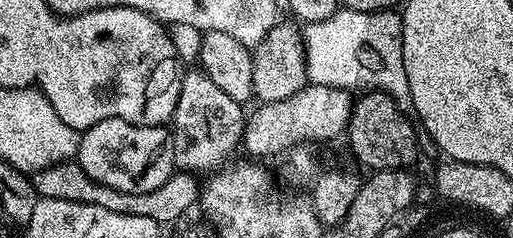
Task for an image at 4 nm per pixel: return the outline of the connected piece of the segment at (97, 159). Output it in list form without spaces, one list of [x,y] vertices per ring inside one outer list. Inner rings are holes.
[[[120,117],[101,119],[101,123],[82,130],[77,160],[89,179],[130,193],[153,191],[176,172],[173,139],[167,125],[134,125]]]

